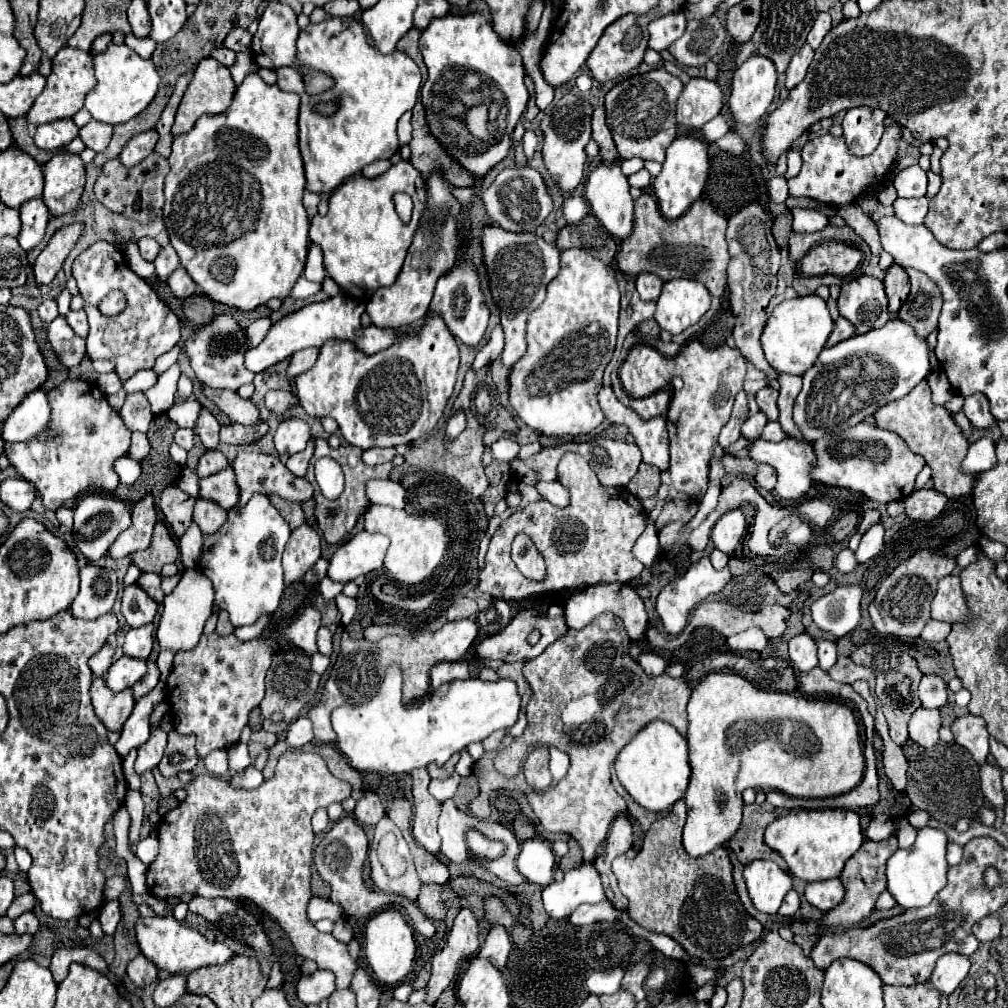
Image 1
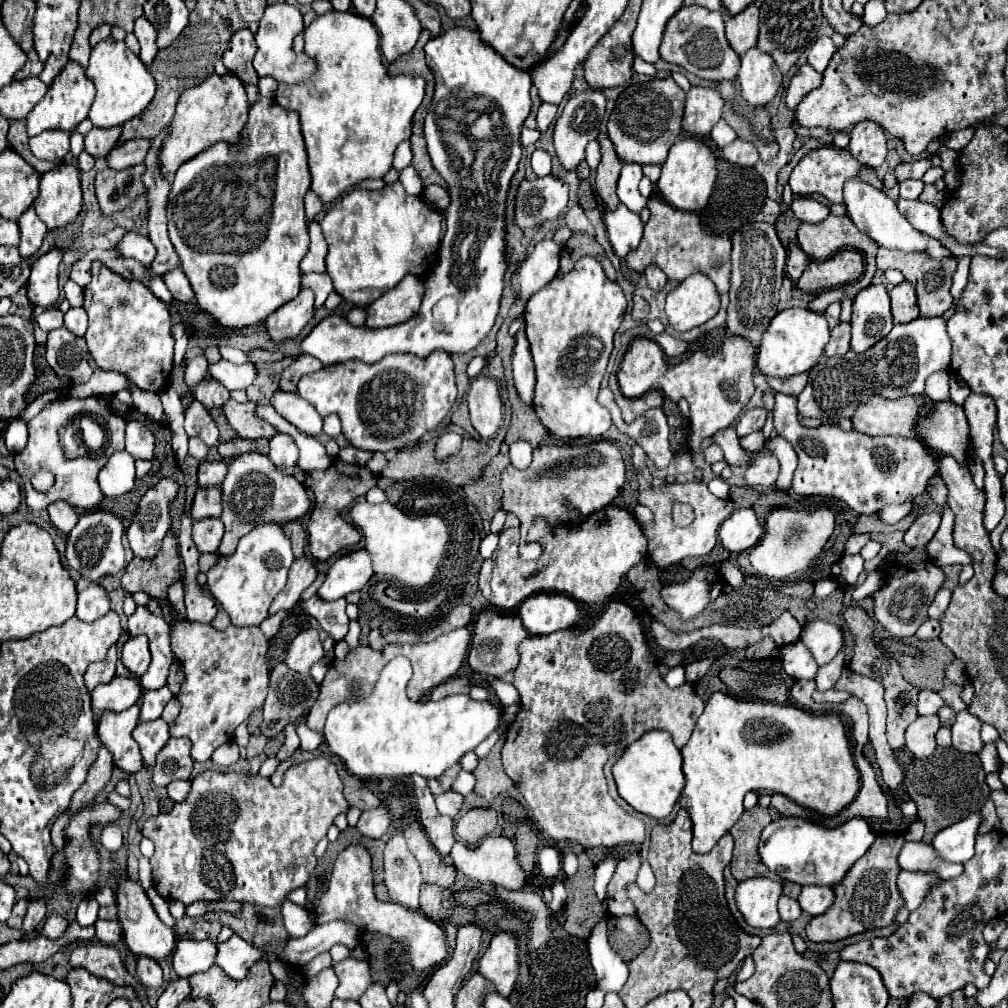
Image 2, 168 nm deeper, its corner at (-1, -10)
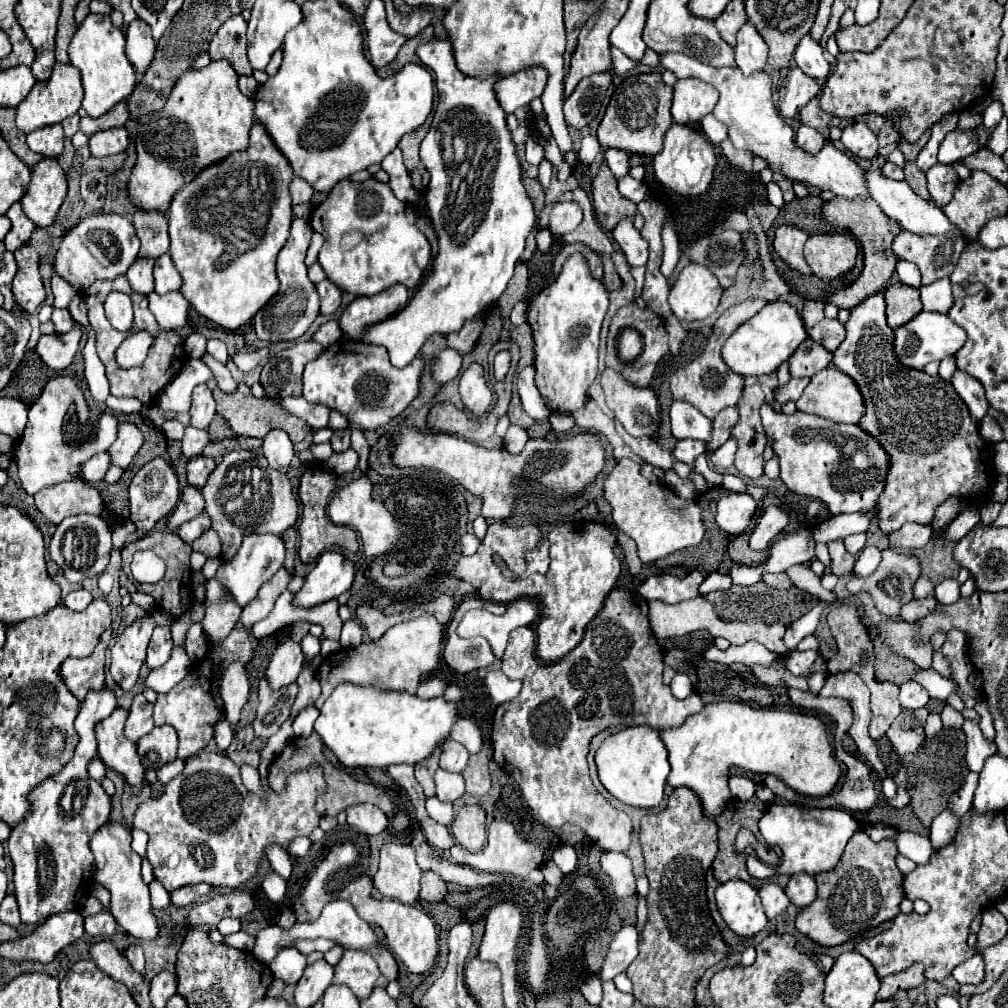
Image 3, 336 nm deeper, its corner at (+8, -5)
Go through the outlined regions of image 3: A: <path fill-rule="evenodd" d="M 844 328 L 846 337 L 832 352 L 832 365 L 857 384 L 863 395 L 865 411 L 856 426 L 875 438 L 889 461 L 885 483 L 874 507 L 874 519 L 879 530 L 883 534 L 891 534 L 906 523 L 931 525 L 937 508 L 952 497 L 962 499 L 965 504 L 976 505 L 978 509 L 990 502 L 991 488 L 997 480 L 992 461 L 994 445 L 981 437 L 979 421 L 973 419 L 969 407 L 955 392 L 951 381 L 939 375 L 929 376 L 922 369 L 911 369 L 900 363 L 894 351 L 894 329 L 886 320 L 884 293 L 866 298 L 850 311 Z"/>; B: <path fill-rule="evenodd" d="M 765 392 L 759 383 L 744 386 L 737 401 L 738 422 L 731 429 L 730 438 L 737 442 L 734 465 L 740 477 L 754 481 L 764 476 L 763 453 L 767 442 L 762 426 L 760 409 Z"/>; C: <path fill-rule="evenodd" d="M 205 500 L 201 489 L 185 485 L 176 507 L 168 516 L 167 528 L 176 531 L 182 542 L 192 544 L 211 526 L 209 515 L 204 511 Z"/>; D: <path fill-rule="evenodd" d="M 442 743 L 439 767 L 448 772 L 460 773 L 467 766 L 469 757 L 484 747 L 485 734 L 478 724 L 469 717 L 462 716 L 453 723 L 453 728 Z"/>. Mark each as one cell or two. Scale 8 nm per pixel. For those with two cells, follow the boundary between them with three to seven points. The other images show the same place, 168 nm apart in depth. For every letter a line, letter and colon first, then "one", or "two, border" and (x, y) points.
A: one
B: one
C: two, border (203, 511), (195, 517), (184, 521), (176, 530)
D: two, border (447, 739), (453, 739), (460, 743), (470, 754)

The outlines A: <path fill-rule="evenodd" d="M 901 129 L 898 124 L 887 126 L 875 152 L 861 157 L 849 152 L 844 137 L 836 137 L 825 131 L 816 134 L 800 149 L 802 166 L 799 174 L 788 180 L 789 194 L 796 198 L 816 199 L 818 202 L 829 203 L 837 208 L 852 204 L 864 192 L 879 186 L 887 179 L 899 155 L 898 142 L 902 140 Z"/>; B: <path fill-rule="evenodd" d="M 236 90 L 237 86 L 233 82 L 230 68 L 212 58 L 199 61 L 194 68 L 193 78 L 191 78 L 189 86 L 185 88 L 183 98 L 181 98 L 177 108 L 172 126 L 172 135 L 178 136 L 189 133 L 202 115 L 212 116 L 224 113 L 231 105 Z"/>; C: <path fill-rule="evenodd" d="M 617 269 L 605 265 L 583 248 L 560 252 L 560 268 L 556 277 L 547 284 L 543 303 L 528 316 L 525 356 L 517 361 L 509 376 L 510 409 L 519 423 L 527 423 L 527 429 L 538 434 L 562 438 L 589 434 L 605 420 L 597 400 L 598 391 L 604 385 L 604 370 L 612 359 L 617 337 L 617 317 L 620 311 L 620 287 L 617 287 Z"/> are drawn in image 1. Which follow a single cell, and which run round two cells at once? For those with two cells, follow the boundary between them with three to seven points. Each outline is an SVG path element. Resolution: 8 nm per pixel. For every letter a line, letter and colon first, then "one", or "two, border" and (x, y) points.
A: one
B: one
C: one

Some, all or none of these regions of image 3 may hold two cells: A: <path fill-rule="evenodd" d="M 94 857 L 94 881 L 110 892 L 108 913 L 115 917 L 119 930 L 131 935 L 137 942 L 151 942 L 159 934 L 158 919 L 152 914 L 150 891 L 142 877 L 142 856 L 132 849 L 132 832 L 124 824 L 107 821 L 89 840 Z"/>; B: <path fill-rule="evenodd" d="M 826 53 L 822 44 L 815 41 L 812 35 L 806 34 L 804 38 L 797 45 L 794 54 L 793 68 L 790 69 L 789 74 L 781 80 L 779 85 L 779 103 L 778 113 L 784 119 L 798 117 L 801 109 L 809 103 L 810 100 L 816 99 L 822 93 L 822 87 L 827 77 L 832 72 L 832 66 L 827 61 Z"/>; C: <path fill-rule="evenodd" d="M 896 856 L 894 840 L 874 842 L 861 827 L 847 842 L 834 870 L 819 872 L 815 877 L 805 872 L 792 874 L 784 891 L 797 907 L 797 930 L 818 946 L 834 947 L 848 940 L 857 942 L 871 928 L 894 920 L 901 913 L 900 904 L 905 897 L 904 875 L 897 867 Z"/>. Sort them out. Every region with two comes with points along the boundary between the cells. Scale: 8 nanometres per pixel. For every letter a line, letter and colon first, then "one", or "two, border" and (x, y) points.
A: one
B: two, border (794, 66), (800, 68), (808, 76), (815, 78), (822, 84)
C: two, border (814, 877), (815, 898), (798, 910)

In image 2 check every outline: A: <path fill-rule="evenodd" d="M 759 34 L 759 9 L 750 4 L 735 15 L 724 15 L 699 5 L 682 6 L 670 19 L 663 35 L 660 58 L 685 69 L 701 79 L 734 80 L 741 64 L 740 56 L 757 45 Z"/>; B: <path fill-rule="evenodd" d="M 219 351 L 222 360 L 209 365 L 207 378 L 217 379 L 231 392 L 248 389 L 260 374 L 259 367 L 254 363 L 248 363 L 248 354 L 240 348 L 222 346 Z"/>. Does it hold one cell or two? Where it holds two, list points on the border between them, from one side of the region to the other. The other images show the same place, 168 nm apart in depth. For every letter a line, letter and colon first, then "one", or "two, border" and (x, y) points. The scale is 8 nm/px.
A: two, border (726, 15), (724, 18), (724, 36), (729, 46), (739, 56)
B: two, border (222, 360), (229, 360), (235, 364), (247, 362)

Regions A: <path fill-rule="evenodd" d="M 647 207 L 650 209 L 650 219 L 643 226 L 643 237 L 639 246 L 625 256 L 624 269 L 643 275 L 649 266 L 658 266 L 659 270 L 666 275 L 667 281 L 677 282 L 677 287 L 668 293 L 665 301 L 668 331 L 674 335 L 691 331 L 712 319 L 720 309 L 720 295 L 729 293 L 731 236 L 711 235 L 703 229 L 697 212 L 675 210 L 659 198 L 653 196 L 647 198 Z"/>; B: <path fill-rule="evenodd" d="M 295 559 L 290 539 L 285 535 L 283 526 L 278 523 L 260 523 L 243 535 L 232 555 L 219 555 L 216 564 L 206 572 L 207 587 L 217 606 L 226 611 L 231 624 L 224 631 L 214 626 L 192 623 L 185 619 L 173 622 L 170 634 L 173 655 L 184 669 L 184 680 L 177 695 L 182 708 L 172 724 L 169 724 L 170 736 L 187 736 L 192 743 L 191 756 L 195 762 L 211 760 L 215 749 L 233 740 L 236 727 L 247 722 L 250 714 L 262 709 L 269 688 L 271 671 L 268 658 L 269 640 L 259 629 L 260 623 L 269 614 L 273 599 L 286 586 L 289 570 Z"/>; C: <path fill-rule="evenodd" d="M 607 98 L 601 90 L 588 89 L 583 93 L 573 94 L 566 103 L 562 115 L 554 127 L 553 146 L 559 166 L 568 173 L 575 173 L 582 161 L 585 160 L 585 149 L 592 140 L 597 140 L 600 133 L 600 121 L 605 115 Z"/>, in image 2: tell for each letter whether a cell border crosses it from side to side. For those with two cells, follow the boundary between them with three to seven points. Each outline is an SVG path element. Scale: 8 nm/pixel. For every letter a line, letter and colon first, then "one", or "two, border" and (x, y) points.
A: two, border (677, 283), (693, 272), (701, 272), (710, 279), (719, 295)
B: two, border (231, 624), (243, 627), (258, 626)
C: one

